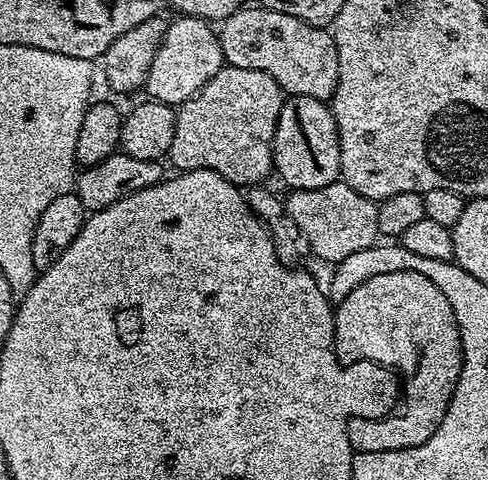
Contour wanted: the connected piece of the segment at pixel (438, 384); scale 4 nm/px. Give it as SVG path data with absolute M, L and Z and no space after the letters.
M388 271L384 275L372 275L356 291L352 291L337 302L334 311L334 353L343 365L354 361L385 362L386 349L393 345L403 345L402 365L406 368L406 381L401 386L400 404L389 415L377 419L372 417L355 417L348 425L348 443L355 453L368 451L396 451L411 449L428 440L440 427L440 419L448 411L448 403L452 399L452 391L456 391L458 376L462 370L462 340L456 323L456 315L452 315L452 307L448 299L428 279L428 275L420 275L420 271Z

